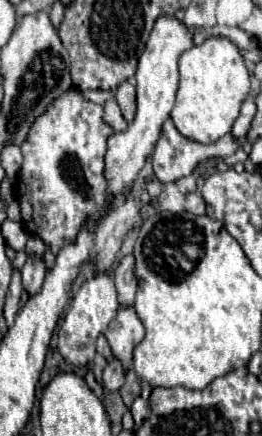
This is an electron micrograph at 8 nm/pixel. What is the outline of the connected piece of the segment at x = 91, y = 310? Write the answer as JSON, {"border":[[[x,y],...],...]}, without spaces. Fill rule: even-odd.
{"border":[[[97,274],[91,280],[85,280],[81,284],[79,292],[73,296],[69,310],[63,318],[63,324],[57,332],[57,350],[59,350],[61,358],[75,368],[89,366],[95,358],[97,336],[109,328],[109,322],[115,318],[117,308],[119,308],[119,302],[117,302],[117,294],[115,294],[115,284],[109,274]]]}

